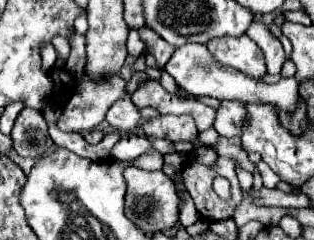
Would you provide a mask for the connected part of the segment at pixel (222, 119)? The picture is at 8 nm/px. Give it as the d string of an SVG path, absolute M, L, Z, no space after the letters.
M221 103L217 109L217 119L215 119L215 129L223 137L239 137L243 133L243 127L247 125L249 115L241 103Z

